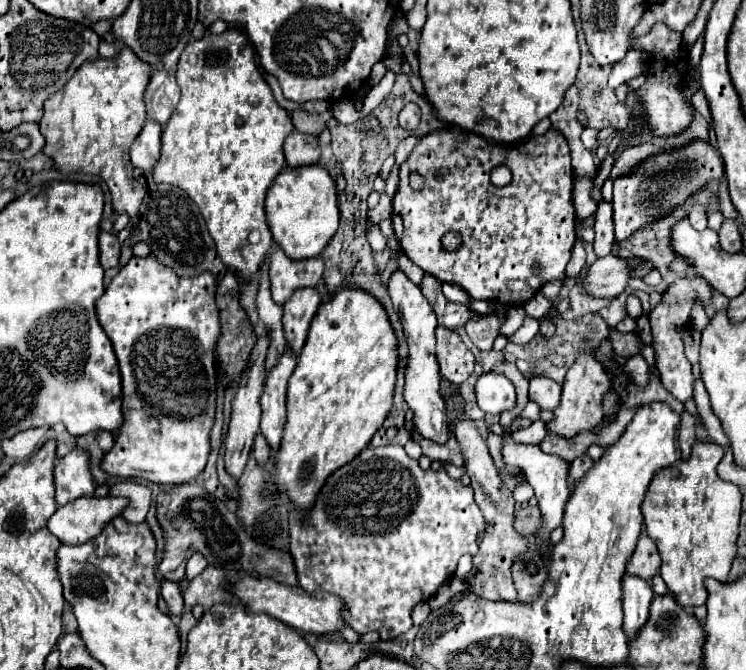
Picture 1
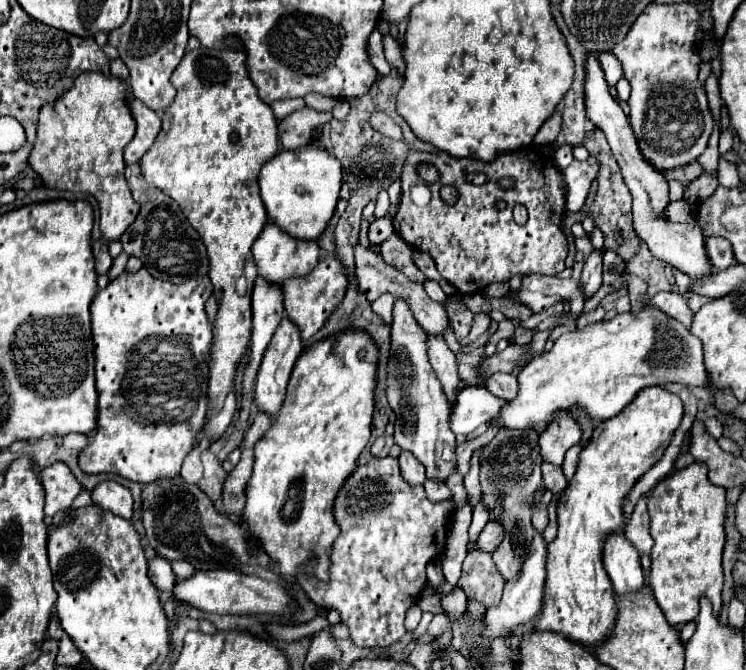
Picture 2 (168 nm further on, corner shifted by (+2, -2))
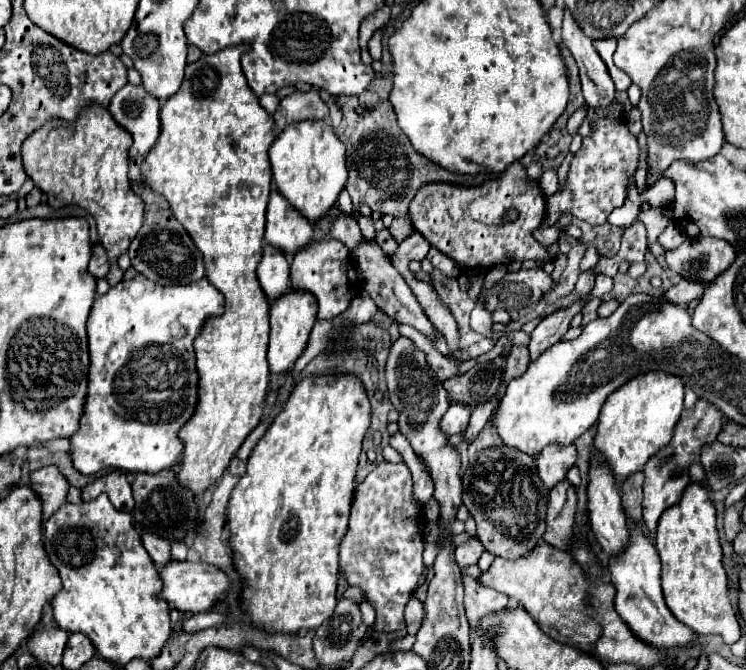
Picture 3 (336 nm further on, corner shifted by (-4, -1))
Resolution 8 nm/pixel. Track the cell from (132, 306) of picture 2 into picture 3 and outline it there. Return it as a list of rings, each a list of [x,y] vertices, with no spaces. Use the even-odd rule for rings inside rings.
[[[137,274],[133,280],[123,280],[117,286],[109,288],[109,292],[101,298],[95,300],[89,320],[87,320],[87,342],[89,342],[89,386],[87,386],[87,396],[85,396],[85,414],[81,416],[81,426],[77,434],[73,434],[71,440],[71,462],[81,474],[95,474],[103,468],[119,468],[127,472],[147,472],[147,474],[157,474],[159,470],[171,468],[179,462],[179,456],[183,452],[183,442],[179,440],[177,432],[179,428],[193,416],[195,404],[197,404],[197,368],[195,368],[195,352],[193,352],[193,340],[203,328],[205,320],[213,314],[221,314],[223,310],[223,296],[205,280],[197,280],[185,286],[159,286],[155,282],[149,282],[143,274]]]

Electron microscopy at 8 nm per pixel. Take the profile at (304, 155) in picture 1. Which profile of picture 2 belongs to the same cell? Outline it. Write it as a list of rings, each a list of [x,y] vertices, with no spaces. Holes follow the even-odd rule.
[[[309,107],[303,108],[303,111],[291,113],[287,119],[278,122],[279,137],[281,137],[281,147],[283,149],[299,149],[305,147],[311,141],[311,133],[317,125],[327,123],[325,115],[313,111]]]

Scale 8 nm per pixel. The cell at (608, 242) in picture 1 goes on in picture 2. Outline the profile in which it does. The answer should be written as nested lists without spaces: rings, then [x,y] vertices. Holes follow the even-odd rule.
[[[595,249],[583,267],[581,273],[581,283],[585,285],[585,297],[591,297],[599,287],[601,287],[601,273],[603,273],[603,253],[605,249]]]

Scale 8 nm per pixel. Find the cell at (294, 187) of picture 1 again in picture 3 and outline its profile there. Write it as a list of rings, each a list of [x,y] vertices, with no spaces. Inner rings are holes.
[[[297,122],[287,126],[271,144],[269,158],[279,192],[311,222],[321,218],[335,204],[347,182],[345,144],[327,122]]]

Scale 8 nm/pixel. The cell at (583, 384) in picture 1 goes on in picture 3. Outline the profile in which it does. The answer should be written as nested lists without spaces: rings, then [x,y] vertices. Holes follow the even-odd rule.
[[[573,444],[547,446],[537,458],[537,472],[545,490],[551,490],[557,482],[565,480],[565,474],[575,464],[575,460],[577,460],[577,450]]]

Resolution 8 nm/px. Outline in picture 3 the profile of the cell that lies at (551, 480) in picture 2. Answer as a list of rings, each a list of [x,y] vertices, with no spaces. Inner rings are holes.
[[[563,480],[549,492],[549,508],[547,508],[547,530],[543,540],[559,550],[569,550],[571,534],[573,534],[573,518],[575,518],[577,494],[575,488]]]

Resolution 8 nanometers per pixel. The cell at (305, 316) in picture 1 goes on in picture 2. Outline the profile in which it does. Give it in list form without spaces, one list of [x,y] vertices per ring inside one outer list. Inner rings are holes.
[[[327,257],[315,267],[315,271],[311,271],[311,275],[303,279],[287,279],[287,283],[283,283],[281,289],[287,319],[291,319],[299,327],[301,339],[307,341],[325,325],[331,311],[341,303],[347,289],[347,277],[343,275],[339,261],[335,257]]]

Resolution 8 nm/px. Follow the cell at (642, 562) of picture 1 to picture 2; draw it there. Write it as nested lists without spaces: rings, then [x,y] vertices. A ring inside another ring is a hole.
[[[639,499],[635,511],[625,525],[627,541],[639,551],[639,555],[649,555],[653,547],[653,539],[649,535],[649,513],[647,513],[647,499]]]

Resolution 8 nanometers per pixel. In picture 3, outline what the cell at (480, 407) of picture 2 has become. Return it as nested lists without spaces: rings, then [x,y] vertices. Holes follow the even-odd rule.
[[[453,402],[441,418],[441,432],[445,432],[447,436],[461,434],[469,424],[469,416],[471,416],[469,406],[457,406],[457,402]]]

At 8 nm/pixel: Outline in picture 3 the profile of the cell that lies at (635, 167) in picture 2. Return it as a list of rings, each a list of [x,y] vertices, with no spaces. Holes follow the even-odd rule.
[[[565,6],[563,12],[563,44],[569,48],[579,66],[585,102],[591,108],[607,108],[615,98],[615,86],[607,66],[593,48],[591,38],[577,26],[577,22],[573,22],[573,16],[565,10]]]

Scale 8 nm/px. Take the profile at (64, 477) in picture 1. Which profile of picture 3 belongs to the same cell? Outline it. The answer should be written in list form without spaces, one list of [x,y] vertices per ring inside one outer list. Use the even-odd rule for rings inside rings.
[[[45,466],[41,470],[35,470],[31,474],[29,486],[33,488],[33,492],[39,494],[39,500],[43,502],[43,520],[47,520],[55,510],[67,504],[69,482],[55,466]]]

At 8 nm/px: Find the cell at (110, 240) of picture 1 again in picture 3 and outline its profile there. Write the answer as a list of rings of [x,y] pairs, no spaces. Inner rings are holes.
[[[101,244],[93,246],[93,256],[89,260],[89,274],[93,274],[95,278],[105,278],[107,272],[109,272],[109,260],[105,248]]]

